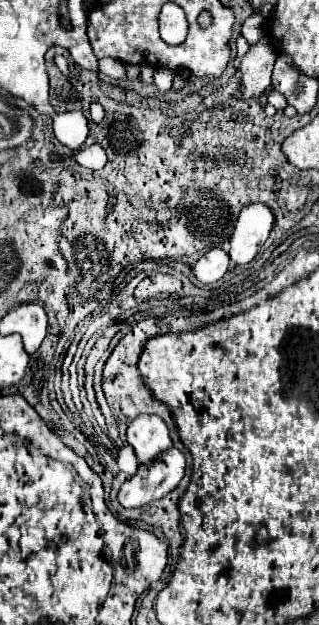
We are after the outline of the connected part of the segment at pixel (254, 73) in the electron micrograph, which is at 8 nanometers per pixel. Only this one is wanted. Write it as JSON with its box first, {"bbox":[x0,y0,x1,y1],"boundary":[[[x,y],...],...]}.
{"bbox":[240,36,276,98],"boundary":[[[264,36],[242,56],[240,62],[240,80],[242,80],[242,98],[258,98],[268,86],[272,76],[272,66],[276,58],[276,48],[270,38]]]}

